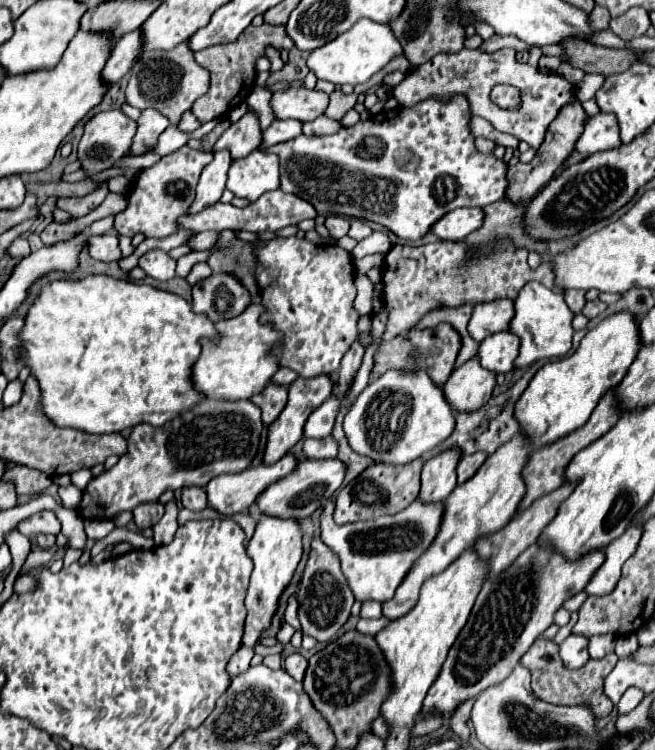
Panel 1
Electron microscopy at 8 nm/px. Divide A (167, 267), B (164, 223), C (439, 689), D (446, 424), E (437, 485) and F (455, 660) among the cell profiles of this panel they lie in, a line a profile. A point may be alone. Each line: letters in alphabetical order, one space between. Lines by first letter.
A
B
C F
D
E

